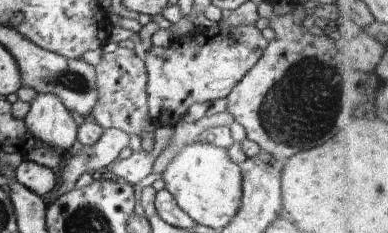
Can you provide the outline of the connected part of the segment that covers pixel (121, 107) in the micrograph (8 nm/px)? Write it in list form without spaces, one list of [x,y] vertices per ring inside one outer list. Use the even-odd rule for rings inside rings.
[[[117,48],[112,53],[103,53],[100,63],[95,66],[97,100],[91,118],[104,130],[118,128],[141,138],[149,113],[148,81],[146,61],[138,57],[134,49]]]

